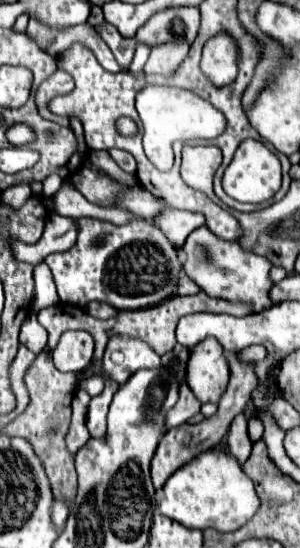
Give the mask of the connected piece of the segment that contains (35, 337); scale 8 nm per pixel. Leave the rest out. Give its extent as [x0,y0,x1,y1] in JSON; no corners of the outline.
[20,315,48,355]

